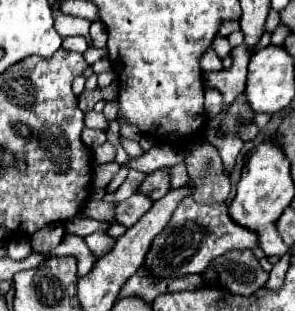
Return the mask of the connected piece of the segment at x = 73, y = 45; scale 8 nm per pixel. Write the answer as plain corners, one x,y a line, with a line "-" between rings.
82,35
64,37
62,49
66,49
66,51
76,51
76,53
84,53
84,51
86,51
86,37
82,37

